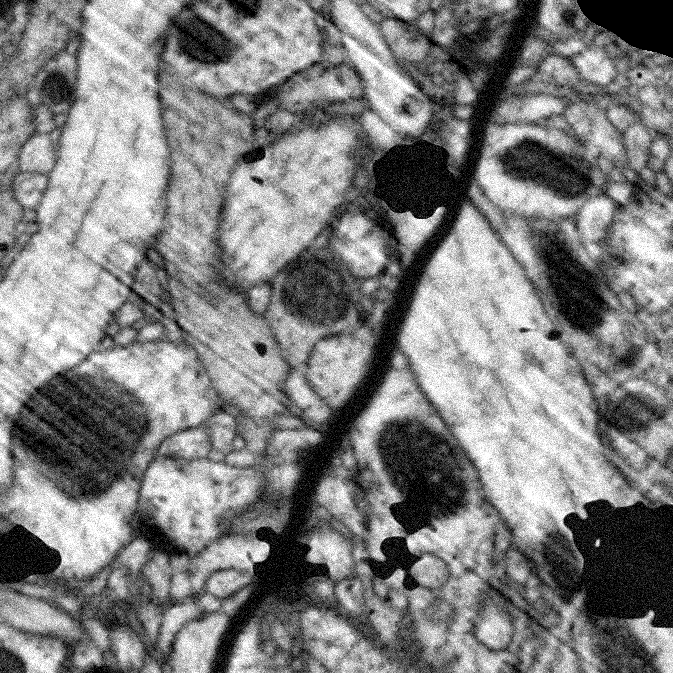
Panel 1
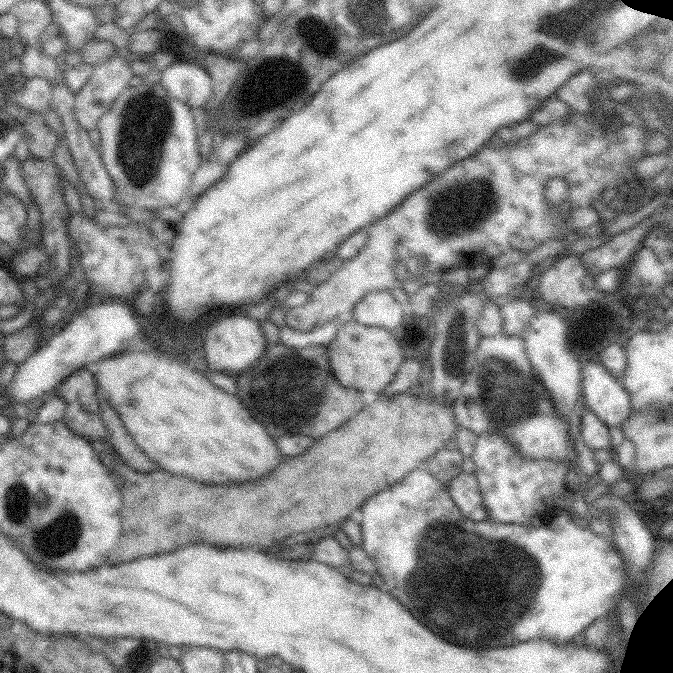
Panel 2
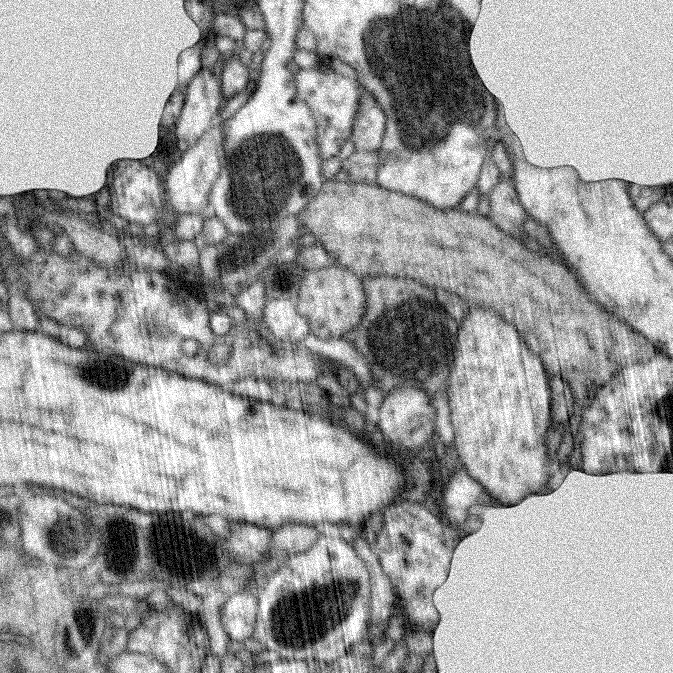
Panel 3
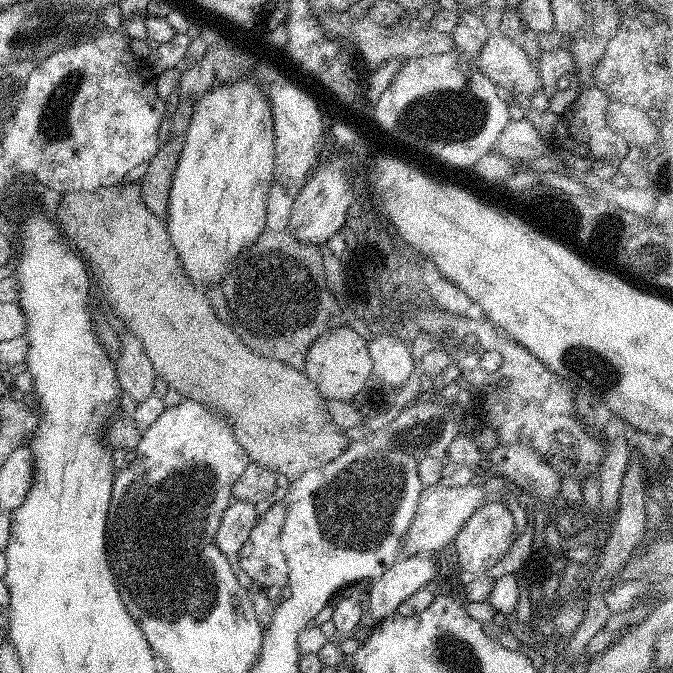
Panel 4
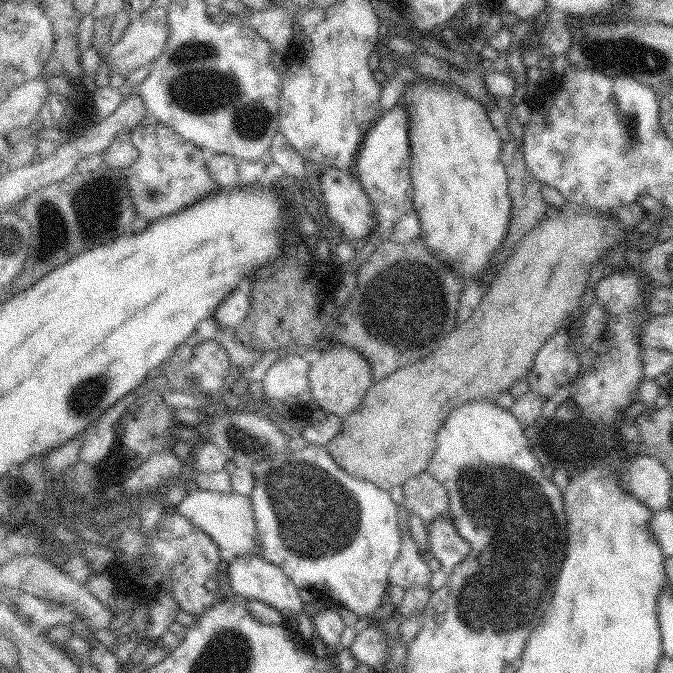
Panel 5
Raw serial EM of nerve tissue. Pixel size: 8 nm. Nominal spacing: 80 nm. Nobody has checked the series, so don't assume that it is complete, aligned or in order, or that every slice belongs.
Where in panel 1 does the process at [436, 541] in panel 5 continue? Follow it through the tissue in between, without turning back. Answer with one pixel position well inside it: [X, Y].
[193, 443]

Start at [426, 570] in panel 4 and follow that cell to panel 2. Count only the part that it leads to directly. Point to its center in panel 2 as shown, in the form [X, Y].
[607, 400]

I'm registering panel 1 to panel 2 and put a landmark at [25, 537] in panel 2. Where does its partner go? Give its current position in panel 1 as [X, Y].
[198, 1]

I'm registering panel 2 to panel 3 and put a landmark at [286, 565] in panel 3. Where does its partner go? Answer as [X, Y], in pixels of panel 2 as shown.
[198, 147]

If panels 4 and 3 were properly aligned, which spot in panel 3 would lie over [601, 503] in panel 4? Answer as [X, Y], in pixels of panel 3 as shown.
[34, 255]

